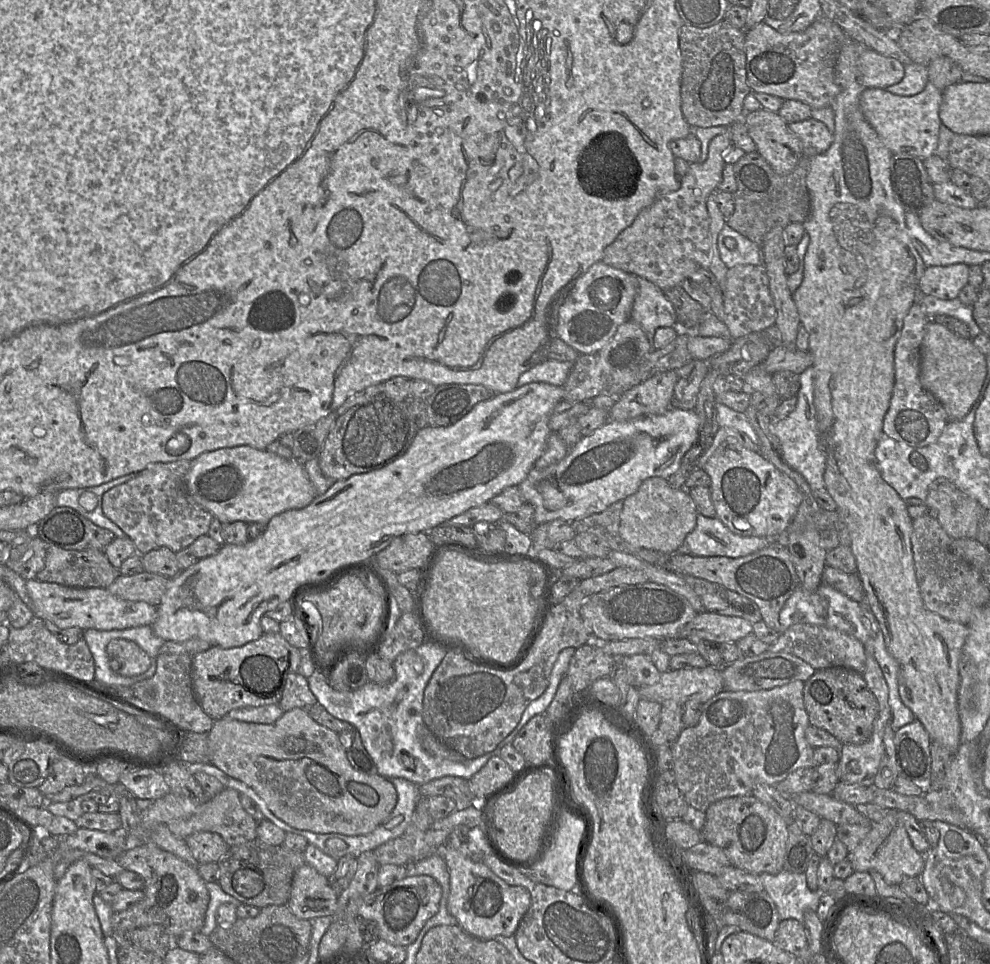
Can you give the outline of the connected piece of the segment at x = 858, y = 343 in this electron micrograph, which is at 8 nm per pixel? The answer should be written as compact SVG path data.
M847 37L837 56L835 82L839 86L839 94L831 105L835 119L834 139L827 151L810 158L806 185L811 211L803 222L810 242L804 258L803 281L793 293L793 299L801 325L809 334L809 353L815 371L814 407L820 446L826 456L825 488L837 504L840 525L849 532L850 548L857 563L856 573L863 584L865 602L878 621L888 651L899 664L901 700L922 723L932 742L938 742L955 753L961 737L959 661L969 633L968 625L948 621L924 605L914 566L911 542L913 519L906 502L882 478L875 457L875 449L884 434L884 417L894 389L895 345L904 318L916 302L918 283L926 265L908 235L906 212L895 198L891 182L893 153L884 145L860 108L861 94L868 88L860 83L858 60L866 49L862 43Z

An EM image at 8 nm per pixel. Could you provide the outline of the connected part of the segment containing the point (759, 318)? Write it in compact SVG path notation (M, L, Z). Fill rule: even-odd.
M737 265L728 269L723 291L724 323L732 340L775 325L777 312L769 289L769 278L764 265Z

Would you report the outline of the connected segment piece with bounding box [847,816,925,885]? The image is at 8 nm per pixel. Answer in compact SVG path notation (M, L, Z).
M886 816L879 823L872 823L869 833L854 851L848 853L847 859L854 872L875 870L890 885L900 885L907 878L920 877L925 866L925 855L917 852L907 831L893 816Z

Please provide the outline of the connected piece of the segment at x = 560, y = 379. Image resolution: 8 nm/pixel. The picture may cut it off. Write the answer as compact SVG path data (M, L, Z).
M545 359L529 370L522 373L517 386L521 387L533 382L542 382L556 386L563 386L575 362L560 362Z

